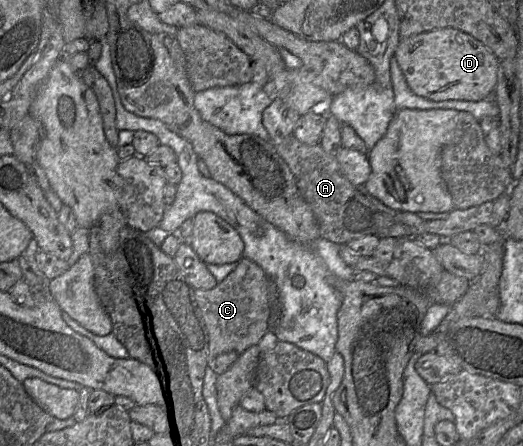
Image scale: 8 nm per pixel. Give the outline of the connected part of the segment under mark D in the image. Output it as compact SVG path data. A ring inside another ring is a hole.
M454 28L401 38L394 56L412 92L431 101L482 101L493 96L500 60L482 42Z

